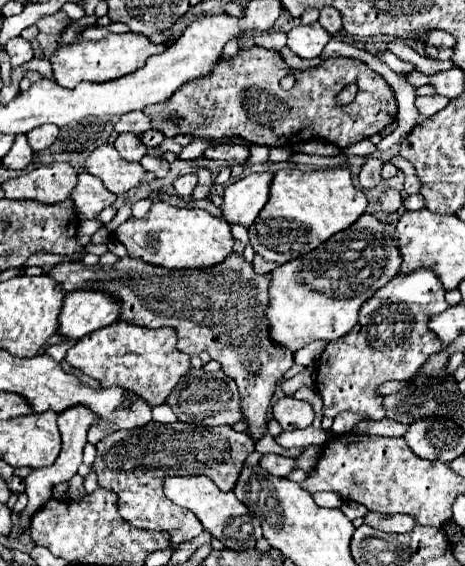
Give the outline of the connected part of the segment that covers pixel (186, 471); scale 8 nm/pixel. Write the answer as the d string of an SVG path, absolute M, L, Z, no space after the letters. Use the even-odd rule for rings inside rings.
M149 421L139 429L111 433L95 447L97 457L93 469L99 485L119 495L121 517L139 529L169 531L171 543L179 545L197 537L203 527L189 509L177 507L163 495L163 479L169 475L207 475L221 491L231 491L245 459L255 451L255 439L227 425L201 427L181 421L171 425Z

